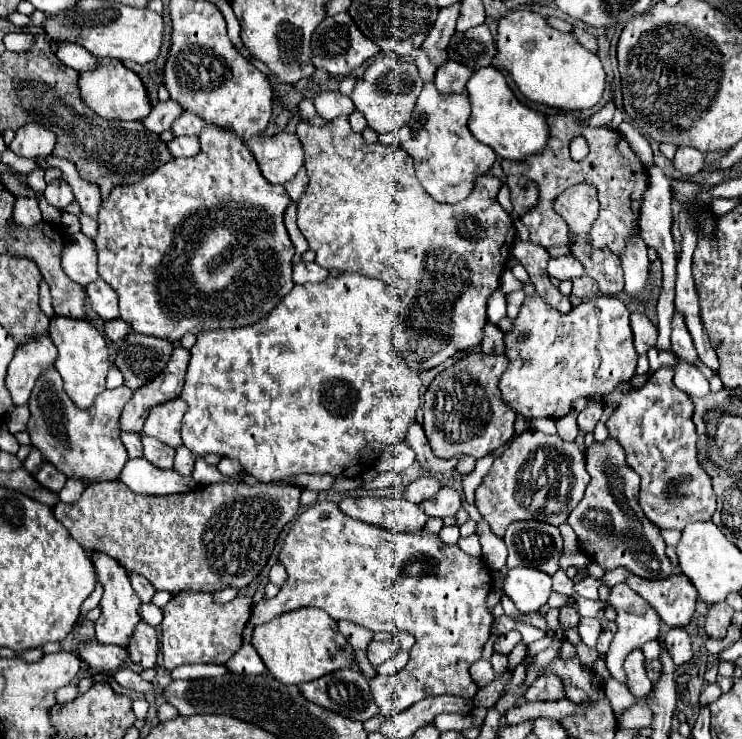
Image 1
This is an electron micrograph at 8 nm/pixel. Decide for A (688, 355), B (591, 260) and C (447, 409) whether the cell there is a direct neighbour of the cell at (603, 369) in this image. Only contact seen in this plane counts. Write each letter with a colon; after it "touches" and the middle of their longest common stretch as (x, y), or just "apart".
A: apart
B: touches (609, 295)
C: touches (501, 390)

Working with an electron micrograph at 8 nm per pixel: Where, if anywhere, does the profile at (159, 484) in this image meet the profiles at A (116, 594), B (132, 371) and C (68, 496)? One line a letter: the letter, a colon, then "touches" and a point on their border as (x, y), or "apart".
A: apart
B: apart
C: apart

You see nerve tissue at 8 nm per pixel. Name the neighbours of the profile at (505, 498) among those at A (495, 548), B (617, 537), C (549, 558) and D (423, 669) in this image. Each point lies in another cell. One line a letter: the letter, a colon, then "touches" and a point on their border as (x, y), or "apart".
A: touches (491, 529)
B: touches (585, 488)
C: touches (529, 519)
D: apart

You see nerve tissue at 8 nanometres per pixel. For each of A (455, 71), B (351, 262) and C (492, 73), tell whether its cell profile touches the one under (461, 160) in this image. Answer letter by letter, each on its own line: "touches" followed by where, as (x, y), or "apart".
A: touches (446, 93)
B: touches (428, 190)
C: touches (471, 131)

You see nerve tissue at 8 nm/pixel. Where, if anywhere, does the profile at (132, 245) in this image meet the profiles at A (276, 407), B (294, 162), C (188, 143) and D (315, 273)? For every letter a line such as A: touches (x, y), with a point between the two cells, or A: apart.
A: touches (249, 324)
B: touches (258, 166)
C: touches (194, 155)
D: touches (292, 275)

